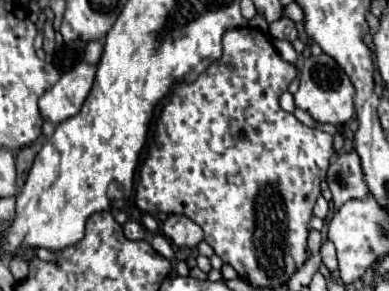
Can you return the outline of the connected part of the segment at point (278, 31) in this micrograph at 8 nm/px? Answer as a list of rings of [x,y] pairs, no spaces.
[[[280,18],[280,20],[272,22],[272,24],[270,24],[270,34],[272,34],[272,38],[290,40],[290,42],[298,36],[296,26],[294,26],[294,22],[292,22],[290,18]]]

